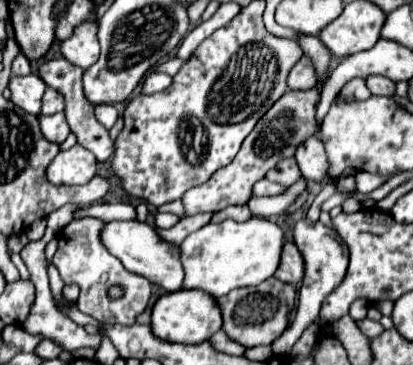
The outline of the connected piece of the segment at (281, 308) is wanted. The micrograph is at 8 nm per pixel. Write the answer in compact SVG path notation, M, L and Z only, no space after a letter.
M269 277L267 281L255 285L255 287L243 287L227 293L227 297L219 297L217 305L223 315L223 331L227 337L245 349L257 347L257 345L271 345L287 327L289 313L295 307L295 287L289 283L283 283L275 277Z

